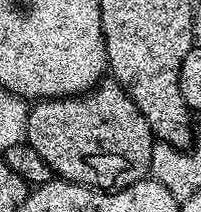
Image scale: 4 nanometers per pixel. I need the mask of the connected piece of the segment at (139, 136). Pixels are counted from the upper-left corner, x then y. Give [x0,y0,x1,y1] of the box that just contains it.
[25,81,155,193]

